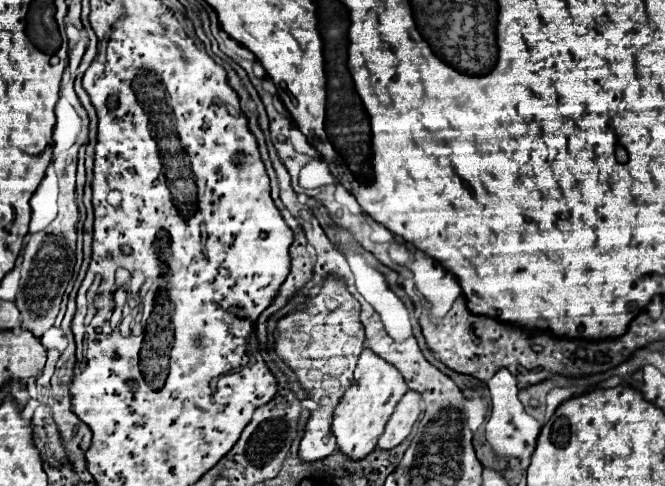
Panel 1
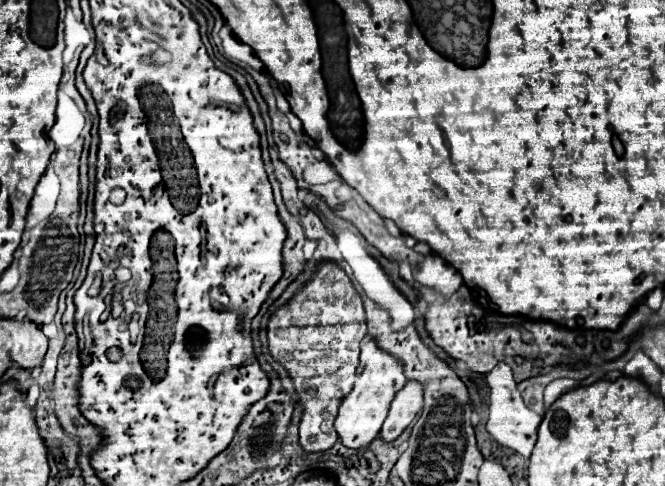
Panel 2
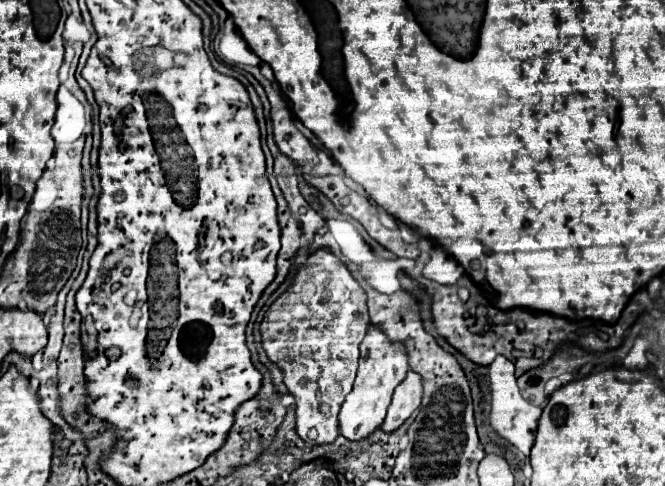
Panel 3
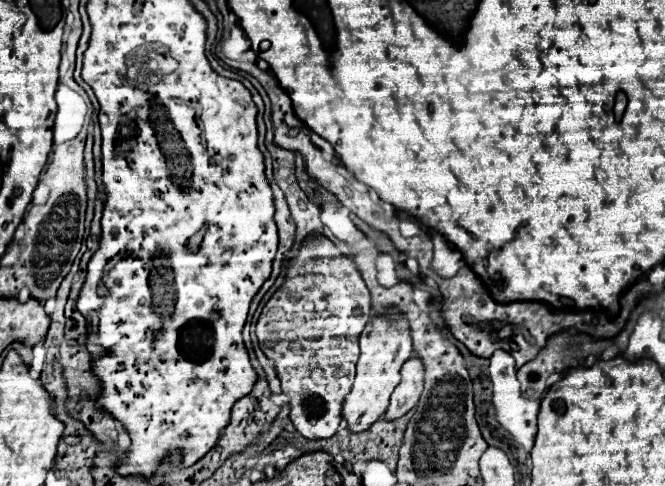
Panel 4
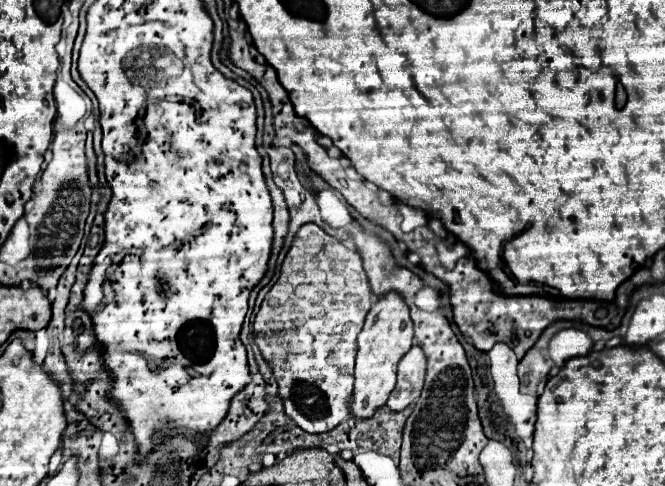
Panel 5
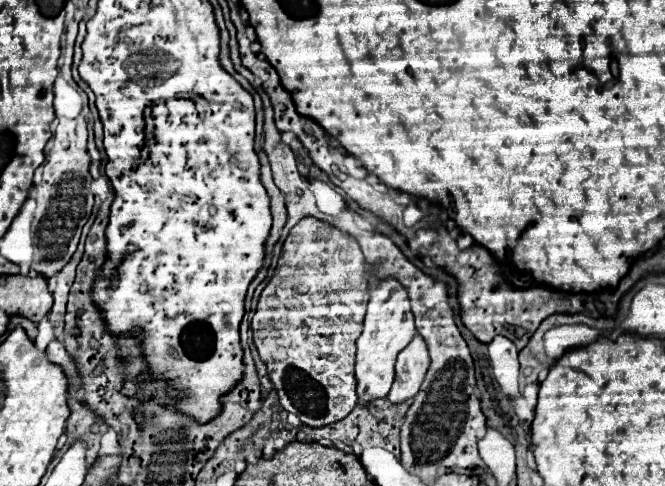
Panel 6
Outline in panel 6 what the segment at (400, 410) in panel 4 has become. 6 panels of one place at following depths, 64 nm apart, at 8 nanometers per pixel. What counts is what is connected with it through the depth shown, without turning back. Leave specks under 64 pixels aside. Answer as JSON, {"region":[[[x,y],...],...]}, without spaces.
{"region":[[[414,336],[412,344],[408,344],[408,348],[404,348],[404,352],[400,352],[400,356],[398,356],[396,380],[392,384],[388,400],[392,404],[402,404],[402,402],[414,398],[422,386],[428,364],[430,364],[428,348],[426,348],[422,336]]]}

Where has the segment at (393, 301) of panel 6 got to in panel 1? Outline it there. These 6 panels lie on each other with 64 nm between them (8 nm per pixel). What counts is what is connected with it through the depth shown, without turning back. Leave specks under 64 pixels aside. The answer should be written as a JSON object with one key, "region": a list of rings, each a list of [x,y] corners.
{"region":[[[364,350],[354,370],[354,386],[344,392],[340,404],[334,408],[332,434],[336,436],[338,450],[350,460],[366,458],[376,448],[378,438],[382,436],[384,426],[404,392],[408,392],[408,386],[404,384],[400,372],[396,372],[396,368],[392,368],[392,364],[386,360],[380,360],[378,356],[372,356],[372,352]]]}

